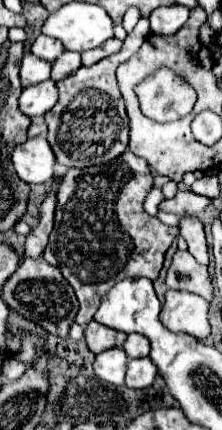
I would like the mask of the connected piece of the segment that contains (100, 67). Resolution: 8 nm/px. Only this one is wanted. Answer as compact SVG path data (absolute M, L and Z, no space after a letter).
M139 19L135 29L123 41L119 53L109 55L91 67L79 67L67 79L57 81L59 101L51 111L45 113L45 123L49 127L47 141L61 165L65 167L103 165L113 161L127 149L129 119L125 113L123 97L117 87L115 69L133 57L133 53L141 47L147 35L149 35L149 19Z

